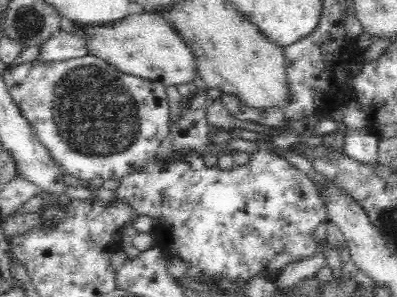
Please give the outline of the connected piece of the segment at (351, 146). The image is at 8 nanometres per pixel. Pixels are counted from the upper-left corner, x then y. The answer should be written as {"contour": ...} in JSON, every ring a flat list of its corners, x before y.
{"contour":[[365,128,348,130,345,136,344,154,367,166,378,166,379,141,373,134,366,133]]}

